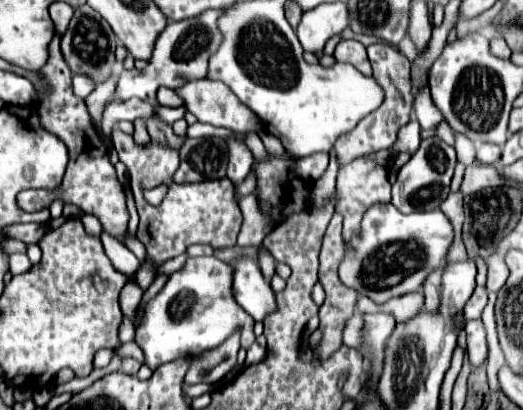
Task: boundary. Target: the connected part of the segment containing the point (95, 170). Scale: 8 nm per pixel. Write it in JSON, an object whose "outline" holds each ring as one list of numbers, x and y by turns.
{"outline":[[54,35,50,43,50,57,46,65,38,71,38,75,46,81,48,95,38,103,38,115,40,125,56,135,64,145,68,147,70,161,64,175,64,181,54,191,22,191,16,201,24,211,40,211,44,207,50,207,56,199,62,199,64,203,80,207,84,213,92,213,100,219,104,231,108,231,112,237,120,239,128,227,128,211,126,211,126,195,116,179,114,165,108,159,106,145,102,143,98,129,88,113,86,101,80,97,74,97,72,93,72,71,68,63,62,57,60,51,60,35]]}

